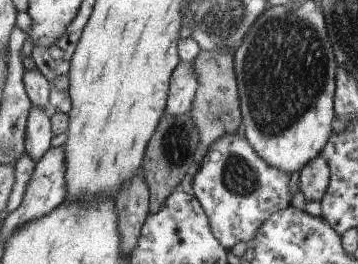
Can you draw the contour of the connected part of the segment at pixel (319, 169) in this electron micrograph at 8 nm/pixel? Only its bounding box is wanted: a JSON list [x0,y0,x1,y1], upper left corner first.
[300,153,331,201]

